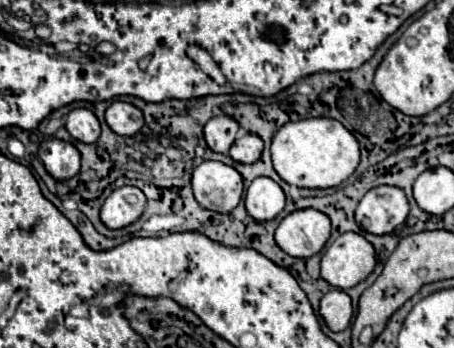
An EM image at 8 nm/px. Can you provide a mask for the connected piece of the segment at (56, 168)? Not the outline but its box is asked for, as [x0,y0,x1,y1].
[38,139,80,179]

